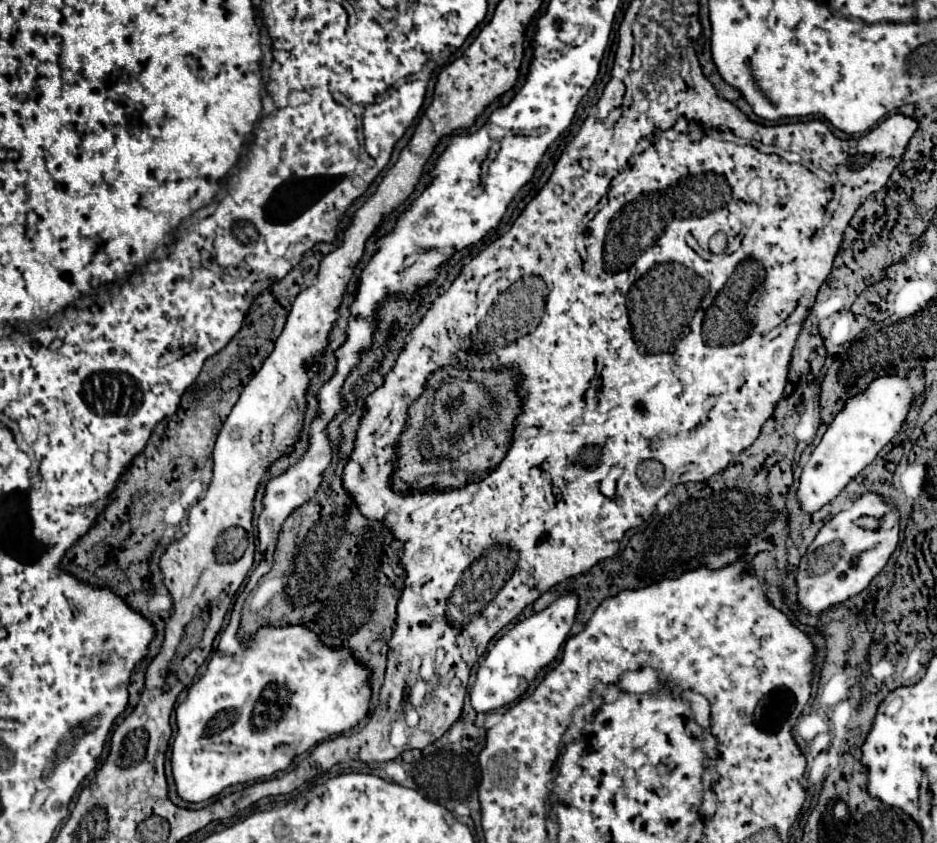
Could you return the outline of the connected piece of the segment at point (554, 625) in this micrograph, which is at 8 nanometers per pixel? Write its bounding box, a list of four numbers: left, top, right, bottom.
[469,594,577,712]

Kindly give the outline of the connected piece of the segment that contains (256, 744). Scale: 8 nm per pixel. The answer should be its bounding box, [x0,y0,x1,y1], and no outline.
[171,560,371,802]

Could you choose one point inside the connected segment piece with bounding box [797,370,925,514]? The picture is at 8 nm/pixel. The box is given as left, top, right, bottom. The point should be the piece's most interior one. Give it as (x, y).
(868, 421)

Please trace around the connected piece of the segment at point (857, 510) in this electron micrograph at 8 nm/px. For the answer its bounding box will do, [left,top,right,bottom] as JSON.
[795,494,899,614]

